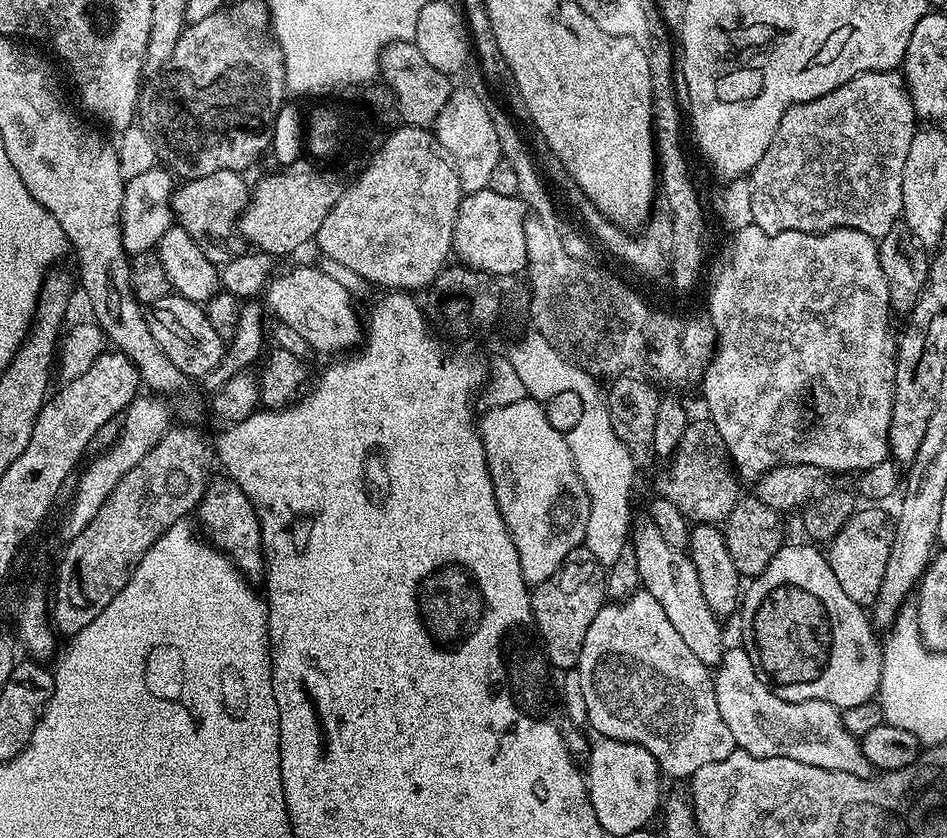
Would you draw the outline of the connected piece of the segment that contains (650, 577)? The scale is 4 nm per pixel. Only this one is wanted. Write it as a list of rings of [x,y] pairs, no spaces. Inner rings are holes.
[[[647,518],[635,521],[630,532],[630,545],[638,560],[638,574],[643,591],[654,594],[654,599],[662,606],[666,618],[678,630],[678,635],[686,646],[690,646],[690,654],[698,658],[707,666],[715,666],[720,663],[726,641],[720,633],[721,621],[706,606],[706,598],[702,595],[702,586],[698,583],[698,570],[694,570],[692,560],[687,551],[677,550],[666,546],[662,534],[658,534],[658,526]]]

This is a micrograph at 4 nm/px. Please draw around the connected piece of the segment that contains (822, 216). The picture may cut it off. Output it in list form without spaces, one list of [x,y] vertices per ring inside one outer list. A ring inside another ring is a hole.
[[[899,71],[863,72],[840,84],[830,94],[822,94],[813,100],[804,100],[793,104],[782,114],[782,122],[762,158],[750,173],[752,189],[750,190],[750,206],[753,210],[753,223],[767,232],[829,232],[832,228],[849,228],[862,234],[879,238],[897,227],[904,211],[902,202],[902,169],[906,167],[906,154],[910,151],[910,142],[918,130],[918,117],[912,106],[908,88],[904,84],[903,75]]]

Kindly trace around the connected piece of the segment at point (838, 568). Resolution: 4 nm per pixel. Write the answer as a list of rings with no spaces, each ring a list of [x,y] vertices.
[[[861,507],[856,510],[826,548],[828,565],[830,570],[834,570],[834,578],[838,578],[838,586],[842,586],[842,591],[861,606],[871,605],[876,598],[878,586],[882,584],[882,574],[886,574],[894,531],[893,521],[880,509],[882,507],[870,507],[874,508]]]

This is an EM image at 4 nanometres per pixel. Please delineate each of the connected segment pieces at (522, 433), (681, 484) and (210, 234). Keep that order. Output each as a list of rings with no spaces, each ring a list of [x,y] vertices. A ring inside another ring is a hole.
[[[527,398],[510,405],[490,408],[484,417],[479,417],[478,431],[486,454],[488,473],[492,475],[492,489],[510,538],[518,550],[522,578],[528,585],[535,586],[546,582],[546,578],[550,578],[550,574],[562,566],[570,550],[583,545],[589,518],[589,498],[574,466],[565,433],[550,426],[546,410],[539,399]]]
[[[693,417],[688,422],[670,462],[673,464],[659,474],[656,490],[668,500],[674,500],[691,523],[723,523],[740,499],[739,479],[730,463],[727,444],[711,417]]]
[[[218,170],[214,174],[206,174],[206,178],[185,180],[180,189],[170,196],[170,209],[175,223],[185,228],[195,240],[220,240],[237,231],[238,221],[248,205],[250,184],[238,172]]]

